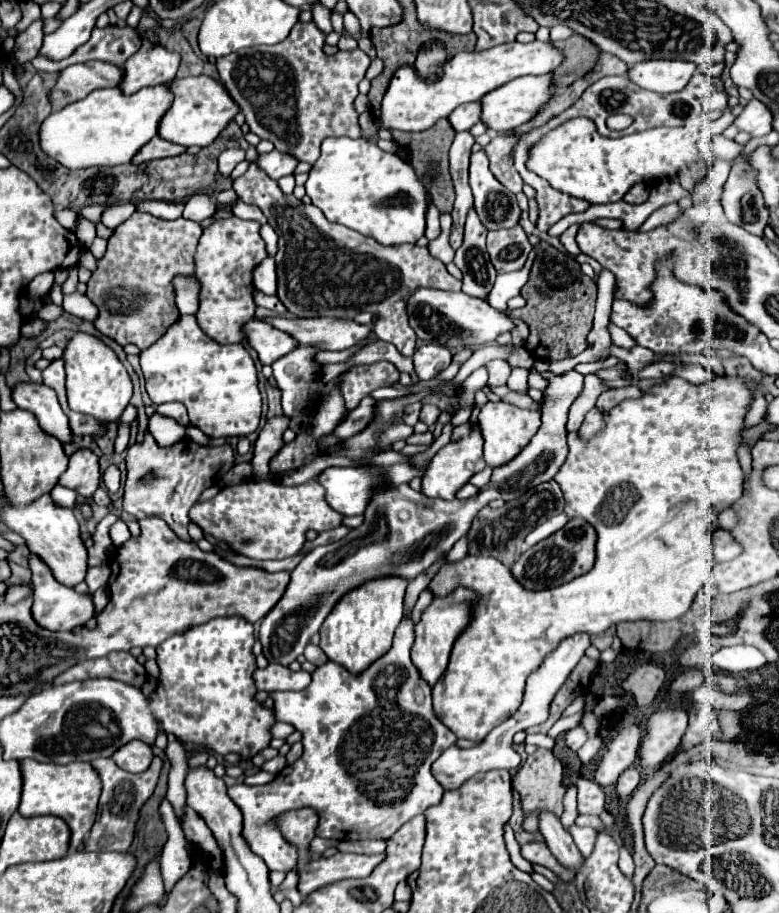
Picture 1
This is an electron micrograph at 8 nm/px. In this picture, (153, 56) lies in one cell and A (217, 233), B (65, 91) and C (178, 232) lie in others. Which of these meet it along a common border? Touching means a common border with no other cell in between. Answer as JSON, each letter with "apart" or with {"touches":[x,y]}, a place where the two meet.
{"A":"apart","B":{"touches":[123,75]},"C":"apart"}

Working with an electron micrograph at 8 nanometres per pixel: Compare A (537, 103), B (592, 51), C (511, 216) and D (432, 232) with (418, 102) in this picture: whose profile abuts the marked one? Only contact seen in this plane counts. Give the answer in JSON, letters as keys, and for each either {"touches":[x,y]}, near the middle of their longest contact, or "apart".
{"A":{"touches":[512,80]},"B":{"touches":[561,52]},"C":"apart","D":"apart"}

